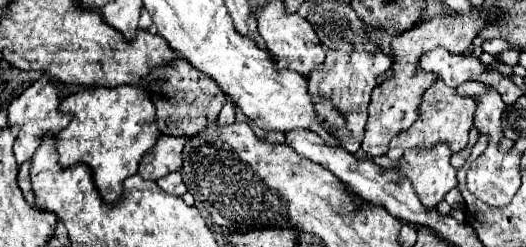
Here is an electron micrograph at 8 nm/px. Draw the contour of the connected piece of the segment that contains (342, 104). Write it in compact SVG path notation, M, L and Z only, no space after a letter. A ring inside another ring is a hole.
M326 51L326 61L310 75L308 79L308 87L310 87L310 93L312 93L312 99L316 103L316 99L328 99L334 109L338 109L344 119L346 119L346 125L340 127L340 129L334 129L334 127L328 127L328 123L322 123L322 127L336 139L336 143L340 147L344 147L348 153L356 153L362 145L362 135L364 135L364 125L366 125L366 119L368 119L368 103L370 103L370 95L374 91L374 87L378 85L376 83L376 77L380 73L386 73L392 65L392 59L386 55L386 53L344 53L344 51Z

